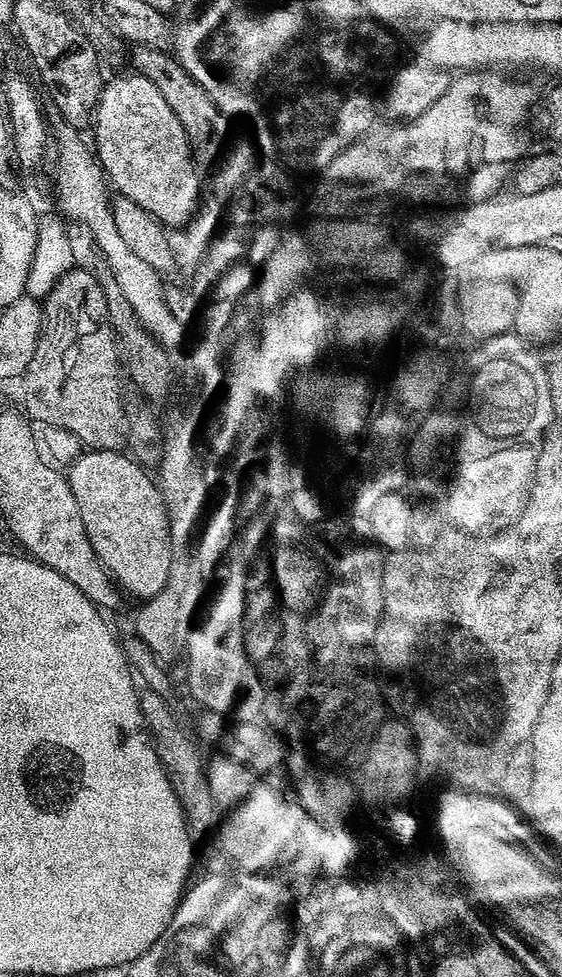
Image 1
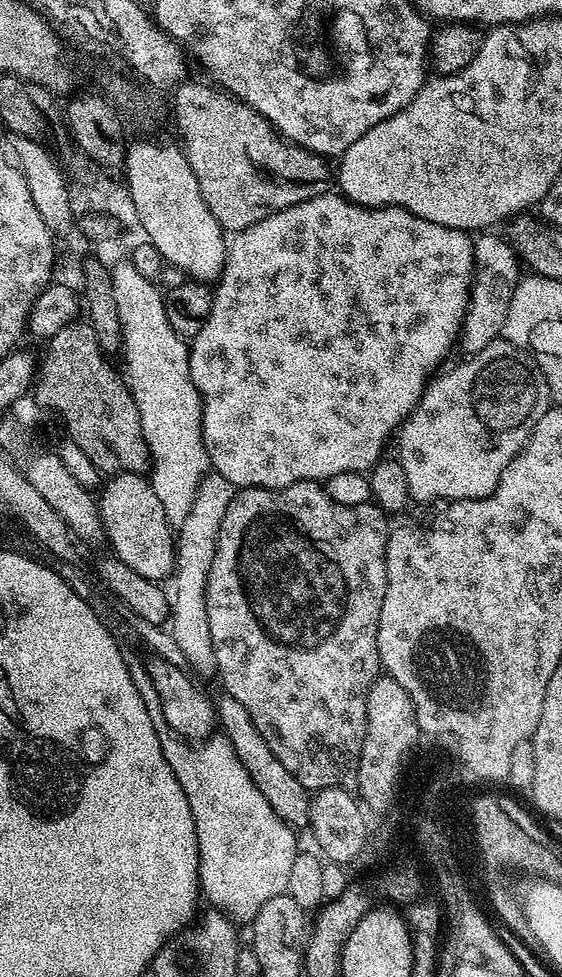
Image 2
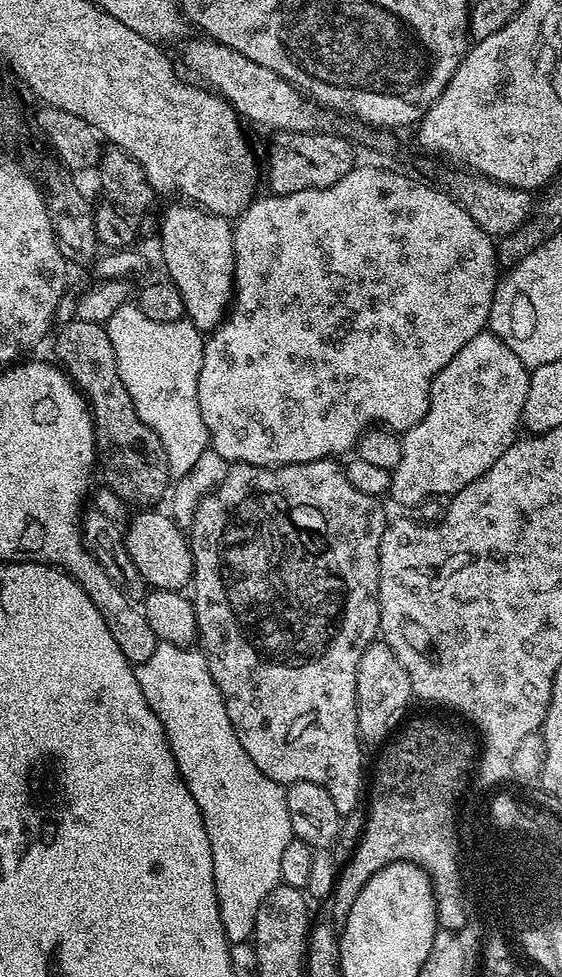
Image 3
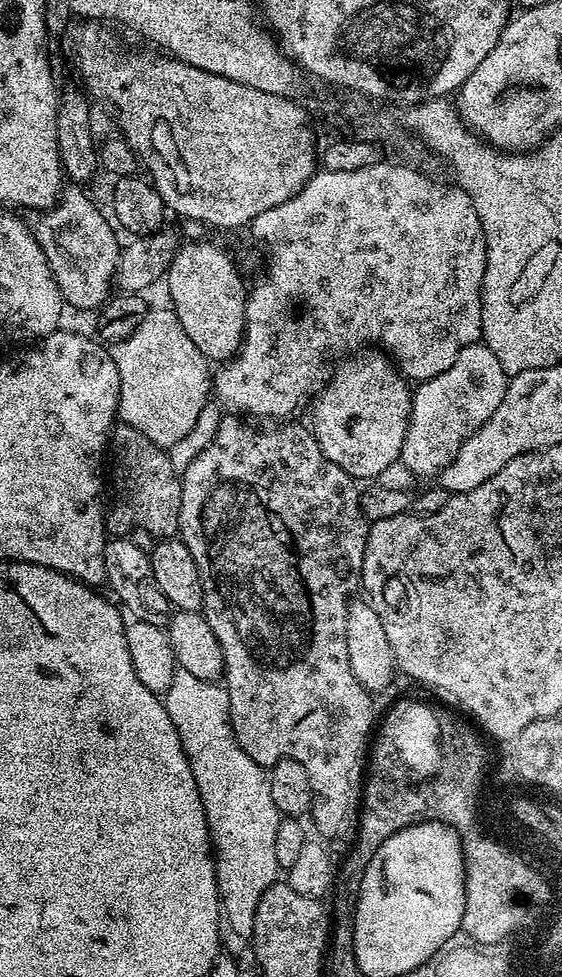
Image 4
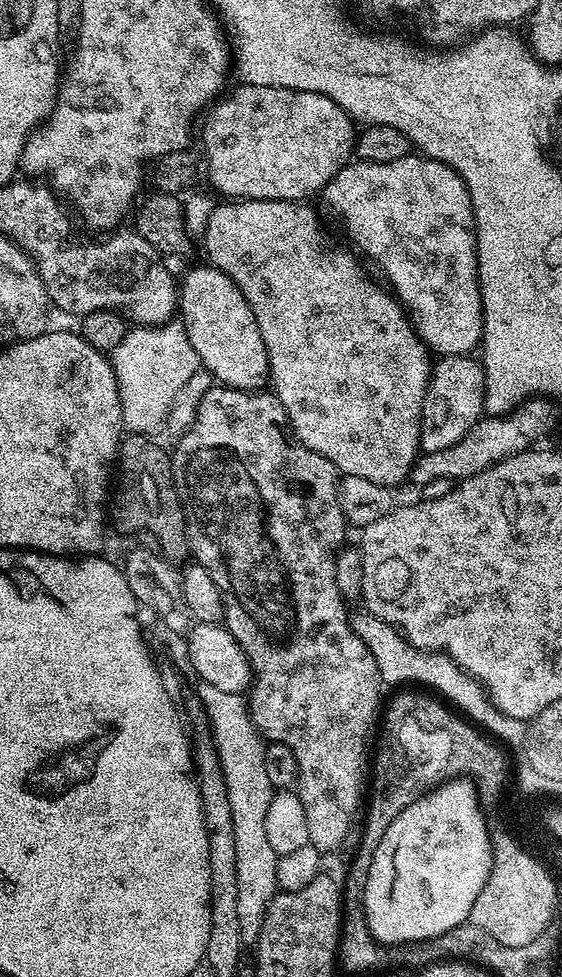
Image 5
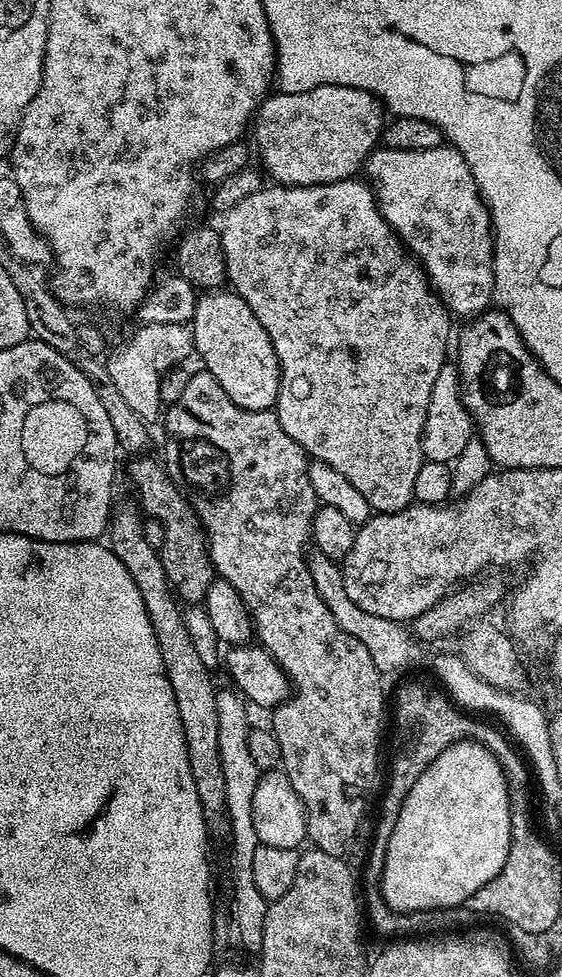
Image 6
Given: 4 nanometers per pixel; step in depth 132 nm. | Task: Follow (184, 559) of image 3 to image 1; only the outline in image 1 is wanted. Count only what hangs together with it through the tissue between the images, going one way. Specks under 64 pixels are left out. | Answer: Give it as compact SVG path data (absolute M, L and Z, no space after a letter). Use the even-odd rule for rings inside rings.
M84 450L75 461L67 465L66 475L70 482L70 490L74 494L74 502L78 502L78 511L82 514L82 526L86 526L86 538L90 538L90 546L109 577L127 595L129 592L130 595L137 596L137 601L143 602L158 594L166 584L167 575L170 574L172 547L166 506L157 481L153 477L151 480L148 477L151 475L123 451Z

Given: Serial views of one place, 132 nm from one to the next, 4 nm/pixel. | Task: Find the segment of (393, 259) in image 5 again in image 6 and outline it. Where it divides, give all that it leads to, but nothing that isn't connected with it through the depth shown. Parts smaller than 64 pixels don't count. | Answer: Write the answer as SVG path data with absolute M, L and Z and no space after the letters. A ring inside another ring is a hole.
M383 146L377 147L365 160L362 169L367 183L376 196L376 204L380 207L380 213L386 218L388 225L395 230L400 243L405 249L418 261L421 268L424 269L424 275L427 276L429 284L436 290L441 302L453 317L475 318L485 311L493 303L496 287L494 286L494 270L492 269L492 216L488 213L487 206L480 196L480 187L476 185L474 174L462 158L462 154L451 146L441 146L434 150L394 150Z

